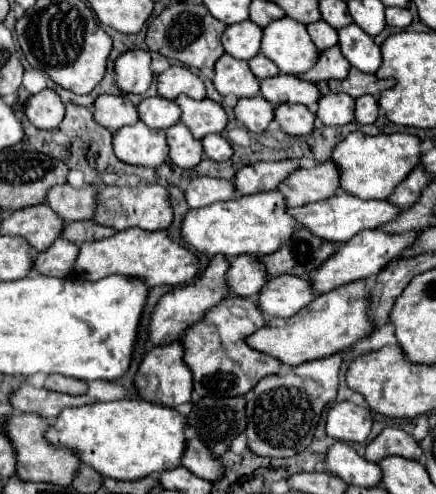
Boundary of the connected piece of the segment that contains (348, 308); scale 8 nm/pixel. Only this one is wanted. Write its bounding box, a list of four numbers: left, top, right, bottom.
[245,280,371,366]

